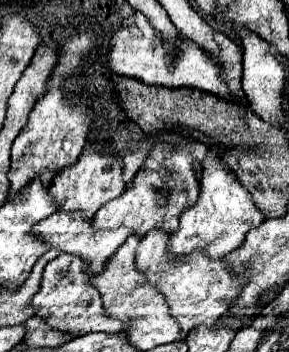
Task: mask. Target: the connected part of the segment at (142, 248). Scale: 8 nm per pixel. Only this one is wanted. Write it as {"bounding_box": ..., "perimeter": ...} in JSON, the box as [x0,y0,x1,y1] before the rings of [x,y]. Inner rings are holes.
{"bounding_box":[136,229,242,335],"perimeter":[[[152,229],[142,237],[136,251],[136,265],[140,271],[148,275],[148,279],[164,293],[166,303],[170,307],[170,315],[180,323],[182,335],[190,333],[198,325],[214,325],[230,307],[230,299],[242,291],[242,285],[234,275],[230,275],[230,267],[226,267],[226,259],[210,259],[204,251],[194,249],[190,255],[170,255],[168,251],[170,233],[162,229]]]}

